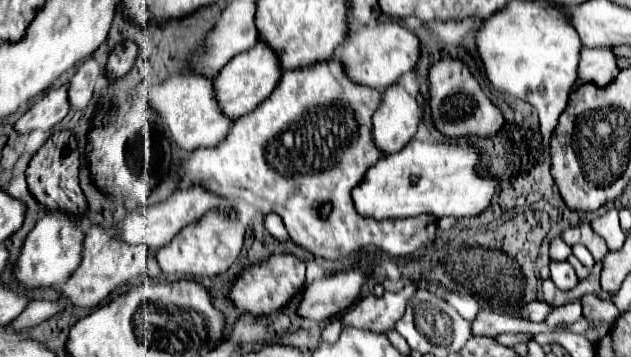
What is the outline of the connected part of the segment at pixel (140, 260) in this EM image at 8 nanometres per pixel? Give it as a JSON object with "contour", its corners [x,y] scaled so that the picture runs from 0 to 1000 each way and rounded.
{"contour":[[[133,630],[133,681],[130,681],[130,731],[124,742],[124,754],[111,770],[111,782],[105,793],[95,798],[95,815],[98,826],[111,843],[111,854],[120,854],[120,860],[152,860],[155,849],[162,849],[184,804],[197,798],[206,787],[206,776],[222,776],[222,770],[235,770],[235,776],[250,776],[254,770],[254,748],[247,737],[247,720],[241,703],[235,703],[228,686],[203,686],[203,681],[193,681],[190,669],[171,658],[162,636],[155,630]]]}

